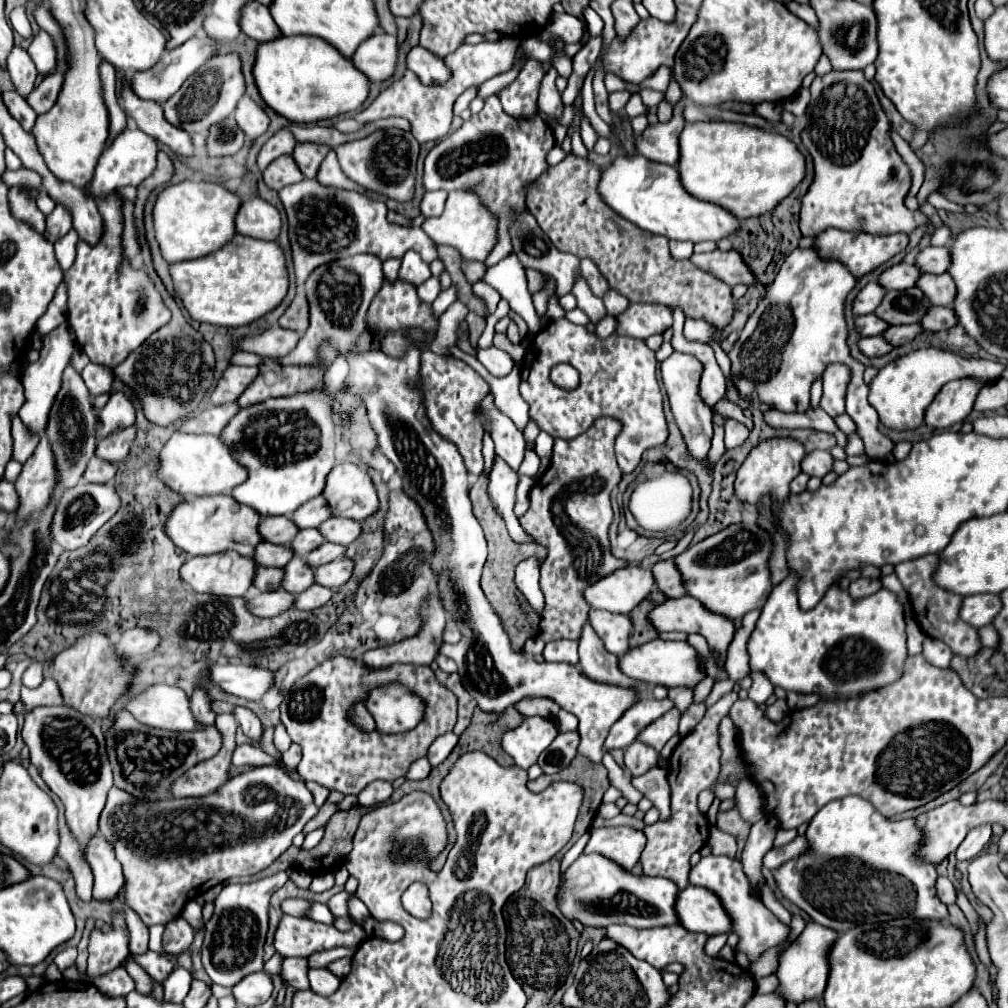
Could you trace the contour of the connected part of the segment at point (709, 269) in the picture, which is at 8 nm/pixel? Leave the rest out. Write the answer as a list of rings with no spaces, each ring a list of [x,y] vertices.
[[[733,249],[733,251],[711,251],[711,253],[701,253],[701,255],[691,255],[689,261],[693,261],[693,265],[697,265],[699,269],[705,269],[705,273],[713,273],[713,277],[721,277],[721,281],[725,281],[727,285],[737,285],[737,283],[745,283],[745,285],[753,285],[755,277],[751,275],[749,267],[745,267],[741,255]]]

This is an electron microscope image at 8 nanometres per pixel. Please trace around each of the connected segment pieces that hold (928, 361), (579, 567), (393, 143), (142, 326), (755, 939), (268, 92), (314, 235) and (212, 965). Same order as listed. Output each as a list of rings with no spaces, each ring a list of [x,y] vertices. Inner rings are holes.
[[[917,349],[897,361],[879,369],[877,377],[869,383],[869,403],[879,413],[879,421],[893,431],[911,431],[923,425],[925,409],[931,405],[941,387],[953,379],[979,379],[983,383],[993,383],[1001,377],[1005,365],[999,361],[959,357],[943,349]]]
[[[599,417],[585,435],[579,435],[571,441],[555,439],[553,457],[549,469],[537,479],[539,483],[531,489],[531,507],[529,511],[519,519],[521,527],[535,539],[535,543],[543,545],[547,549],[547,557],[541,563],[541,591],[545,595],[545,611],[539,625],[539,637],[547,643],[553,639],[579,639],[581,625],[587,621],[589,603],[583,597],[583,591],[599,581],[601,577],[627,567],[631,563],[621,561],[613,557],[609,547],[609,525],[613,521],[613,509],[611,509],[611,493],[619,485],[623,473],[617,465],[613,441],[617,439],[617,433],[621,433],[621,423],[613,417]]]
[[[379,129],[363,139],[355,139],[335,147],[337,159],[345,175],[367,191],[381,193],[399,203],[411,203],[415,197],[415,177],[417,177],[417,157],[419,143],[411,131],[403,129]]]
[[[115,191],[97,197],[95,199],[97,209],[103,217],[103,235],[97,245],[89,245],[87,241],[77,243],[77,259],[71,269],[65,271],[65,283],[67,283],[67,319],[71,329],[75,331],[77,345],[81,351],[87,353],[87,357],[103,367],[117,367],[123,363],[131,351],[135,351],[151,333],[155,333],[159,327],[167,325],[171,319],[169,307],[163,303],[161,293],[155,289],[153,281],[145,273],[145,269],[135,269],[131,261],[123,255],[121,237],[123,237],[123,197]]]
[[[717,855],[701,857],[701,861],[691,869],[689,881],[691,881],[691,885],[707,887],[707,889],[717,893],[717,897],[721,899],[721,903],[725,905],[727,913],[733,919],[733,933],[737,933],[741,937],[739,949],[745,951],[751,961],[757,959],[769,947],[779,945],[779,943],[783,943],[787,939],[789,927],[785,927],[781,921],[777,921],[777,917],[769,909],[765,909],[761,899],[757,901],[757,897],[753,897],[749,893],[749,881],[747,881],[747,877],[745,877],[745,873],[741,869],[741,863],[737,859],[717,857]]]
[[[309,35],[279,37],[261,43],[253,75],[263,101],[293,123],[315,123],[357,111],[369,97],[369,77],[333,45]]]
[[[303,179],[299,185],[289,185],[279,191],[285,213],[289,217],[289,237],[293,249],[293,265],[297,275],[297,285],[303,285],[309,273],[333,259],[371,253],[381,261],[389,257],[403,257],[405,251],[413,249],[421,255],[425,263],[437,259],[435,243],[421,229],[423,215],[413,219],[413,227],[399,227],[387,221],[385,203],[373,201],[355,191],[339,191],[319,185],[315,179]]]
[[[279,871],[271,877],[251,881],[251,883],[225,883],[215,899],[213,917],[205,925],[205,941],[203,941],[203,965],[213,983],[229,987],[237,985],[243,977],[255,971],[263,971],[263,945],[267,937],[267,911],[271,895],[283,887],[287,881],[287,873]]]

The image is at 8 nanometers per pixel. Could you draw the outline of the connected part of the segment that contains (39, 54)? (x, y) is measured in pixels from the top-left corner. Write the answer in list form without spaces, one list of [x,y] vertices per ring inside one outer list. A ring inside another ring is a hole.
[[[39,31],[39,33],[33,37],[33,41],[31,41],[31,45],[29,45],[27,51],[29,51],[31,59],[35,61],[39,73],[47,75],[47,73],[51,73],[51,71],[55,69],[55,65],[57,65],[55,45],[53,45],[51,37],[49,37],[45,31]]]

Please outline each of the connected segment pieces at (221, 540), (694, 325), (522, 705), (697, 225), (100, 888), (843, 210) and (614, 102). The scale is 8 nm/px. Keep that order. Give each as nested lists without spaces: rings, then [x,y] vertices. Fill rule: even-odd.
[[[231,495],[195,497],[183,501],[173,509],[167,519],[167,535],[179,549],[187,551],[189,555],[213,555],[233,549],[245,557],[251,557],[255,553],[255,547],[265,541],[261,533],[257,533],[259,521],[261,515],[255,509],[233,501]]]
[[[687,319],[683,333],[685,333],[687,339],[709,343],[709,337],[711,337],[713,329],[711,329],[709,323],[705,323],[705,321],[701,321],[701,319]]]
[[[523,697],[515,703],[515,709],[521,715],[545,715],[545,717],[557,717],[559,705],[549,697]]]
[[[619,157],[607,171],[601,173],[599,193],[603,201],[613,207],[621,217],[631,223],[647,229],[655,235],[663,235],[675,241],[721,241],[737,233],[739,219],[733,217],[727,209],[701,201],[683,189],[677,167],[653,163],[645,157]]]
[[[95,837],[87,847],[87,861],[95,875],[93,899],[95,901],[117,901],[123,891],[125,877],[121,871],[121,863],[115,859],[113,847],[103,839]]]
[[[833,69],[827,75],[815,77],[815,81],[811,83],[811,101],[807,105],[805,117],[807,117],[807,127],[801,133],[801,141],[809,149],[809,153],[813,157],[815,179],[813,179],[807,195],[803,197],[803,205],[801,205],[801,233],[803,233],[803,237],[817,237],[819,233],[823,233],[829,227],[843,229],[843,231],[863,231],[863,233],[869,233],[869,235],[893,235],[893,233],[913,233],[917,227],[929,225],[927,215],[923,215],[921,211],[909,211],[905,207],[905,203],[903,203],[905,197],[907,197],[907,191],[911,187],[911,171],[905,165],[905,161],[901,159],[901,155],[895,151],[895,145],[893,145],[893,141],[889,137],[889,119],[885,117],[885,113],[883,113],[883,109],[879,105],[879,99],[875,95],[875,89],[873,89],[871,81],[867,81],[863,77],[863,71],[835,71]]]
[[[617,91],[617,93],[609,93],[609,107],[611,111],[623,111],[625,103],[629,101],[631,93],[629,91]]]

